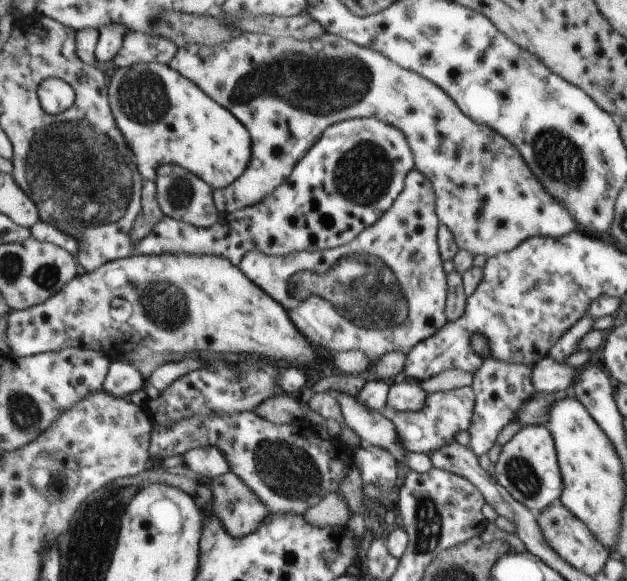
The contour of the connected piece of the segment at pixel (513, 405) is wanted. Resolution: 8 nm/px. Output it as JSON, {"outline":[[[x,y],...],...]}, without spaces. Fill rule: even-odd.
{"outline":[[[475,335],[472,338],[472,344],[479,355],[485,360],[484,365],[473,374],[471,387],[475,393],[474,413],[472,414],[472,423],[468,428],[470,433],[470,445],[468,447],[478,455],[478,458],[496,443],[500,431],[508,425],[517,421],[516,413],[518,409],[534,395],[538,393],[532,385],[533,365],[520,365],[520,363],[502,363],[496,361],[490,353],[488,339],[484,335]]]}

